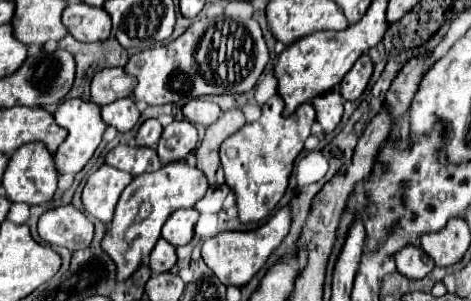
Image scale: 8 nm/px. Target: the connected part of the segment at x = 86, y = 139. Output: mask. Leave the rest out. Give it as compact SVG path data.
M73 98L73 100L61 102L59 108L57 108L57 112L53 116L55 116L57 126L61 126L61 128L65 128L69 132L67 138L65 138L65 142L55 152L55 168L57 168L57 174L77 174L91 160L93 152L101 144L101 138L103 138L103 132L105 132L107 124L101 120L99 106L97 104L83 102L81 98Z

